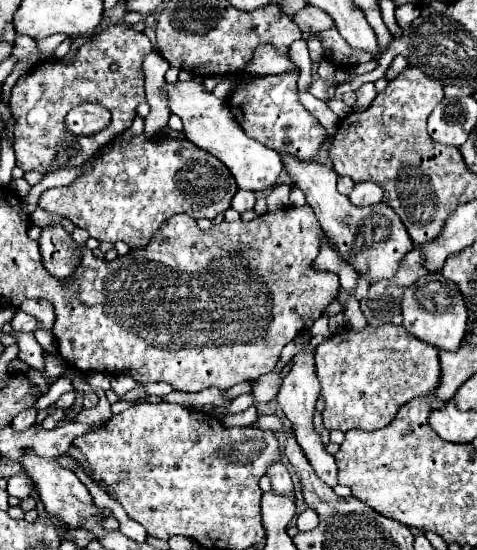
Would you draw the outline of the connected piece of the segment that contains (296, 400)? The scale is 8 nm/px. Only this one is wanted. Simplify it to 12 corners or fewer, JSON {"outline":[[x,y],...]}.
{"outline":[[314,350],[292,358],[276,396],[316,474],[336,486],[336,462],[312,426],[320,394]]}

